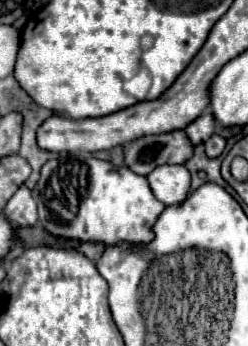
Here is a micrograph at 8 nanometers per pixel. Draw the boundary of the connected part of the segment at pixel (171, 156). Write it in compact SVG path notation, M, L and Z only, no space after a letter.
M183 131L143 135L123 145L123 165L143 177L159 165L185 163L191 155L193 147Z

